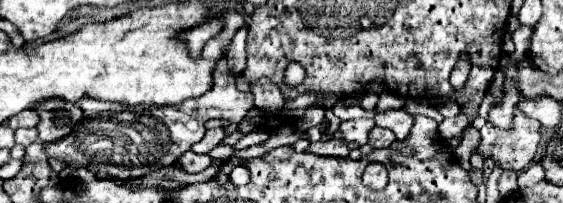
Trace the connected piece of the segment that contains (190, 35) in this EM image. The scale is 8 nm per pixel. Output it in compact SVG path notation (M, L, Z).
M214 16L212 20L208 18L206 22L202 22L202 24L196 26L196 28L188 28L188 30L180 32L178 38L180 38L182 42L186 42L192 58L200 58L200 52L202 52L204 44L206 44L212 36L218 36L218 32L222 32L222 28L224 28L224 20L218 18L218 16Z

